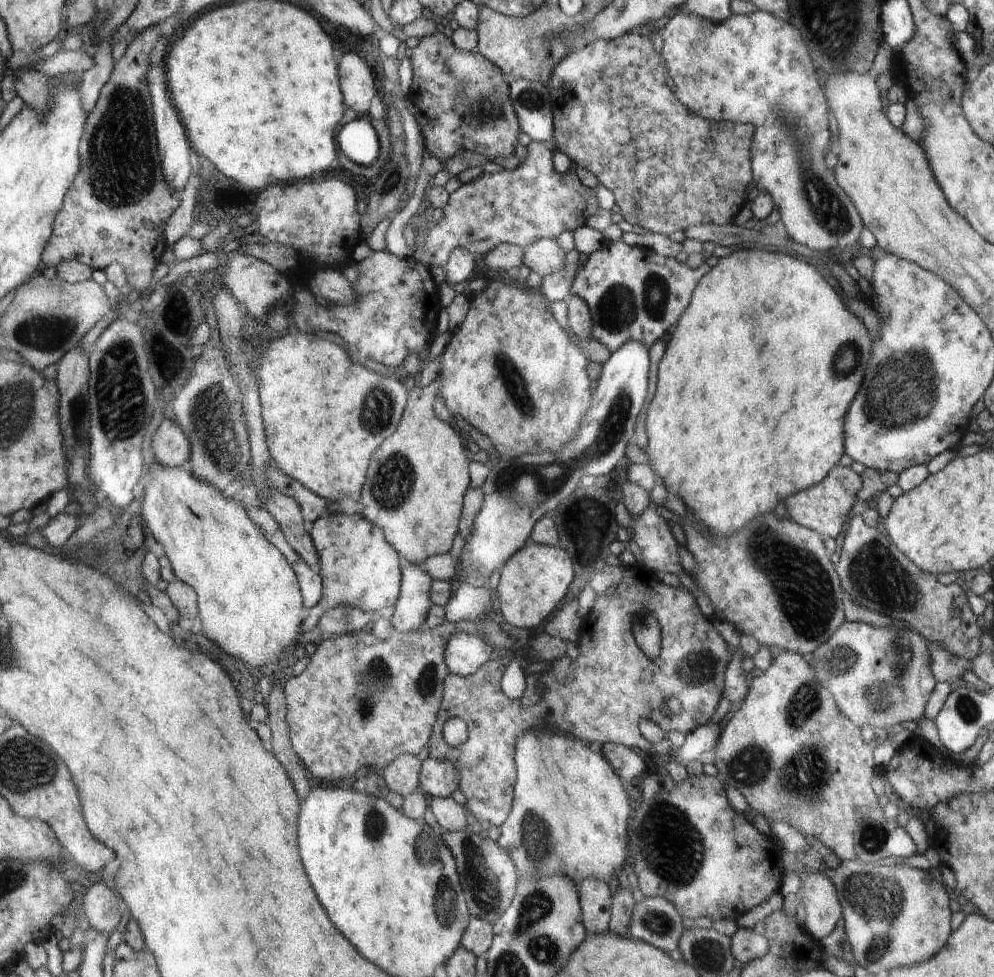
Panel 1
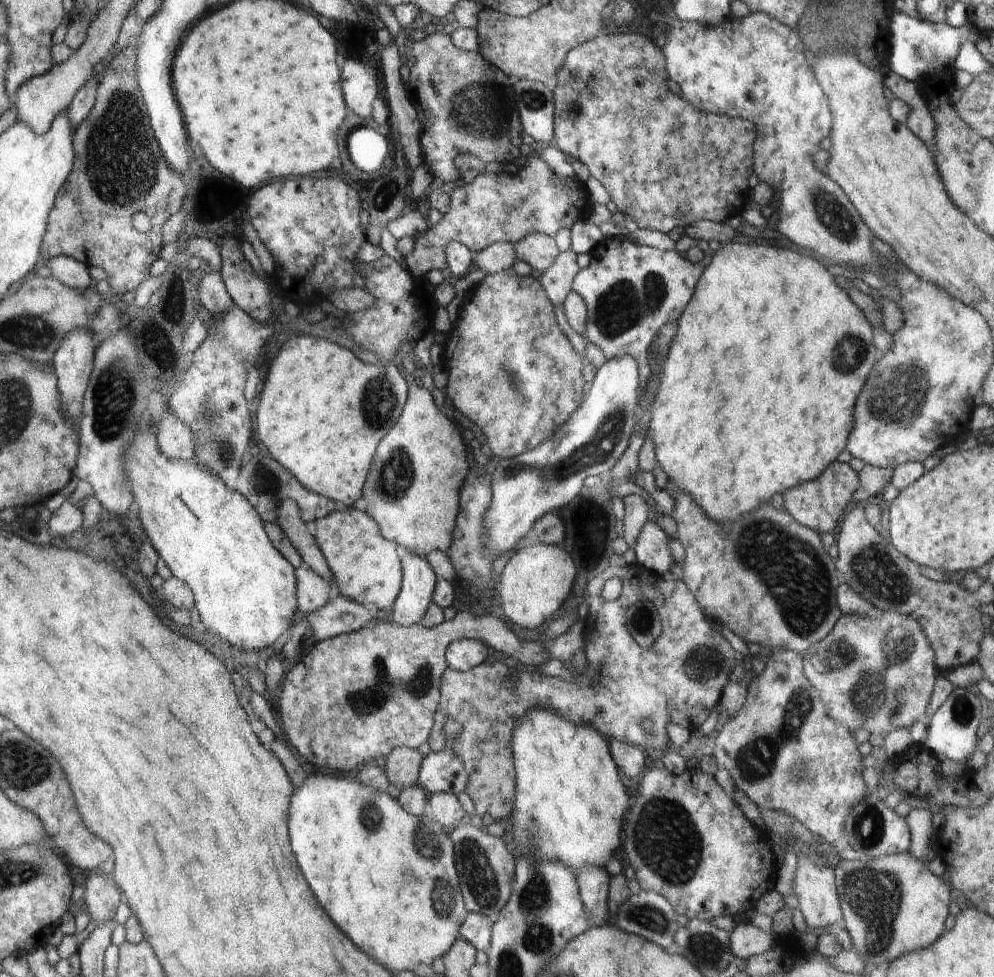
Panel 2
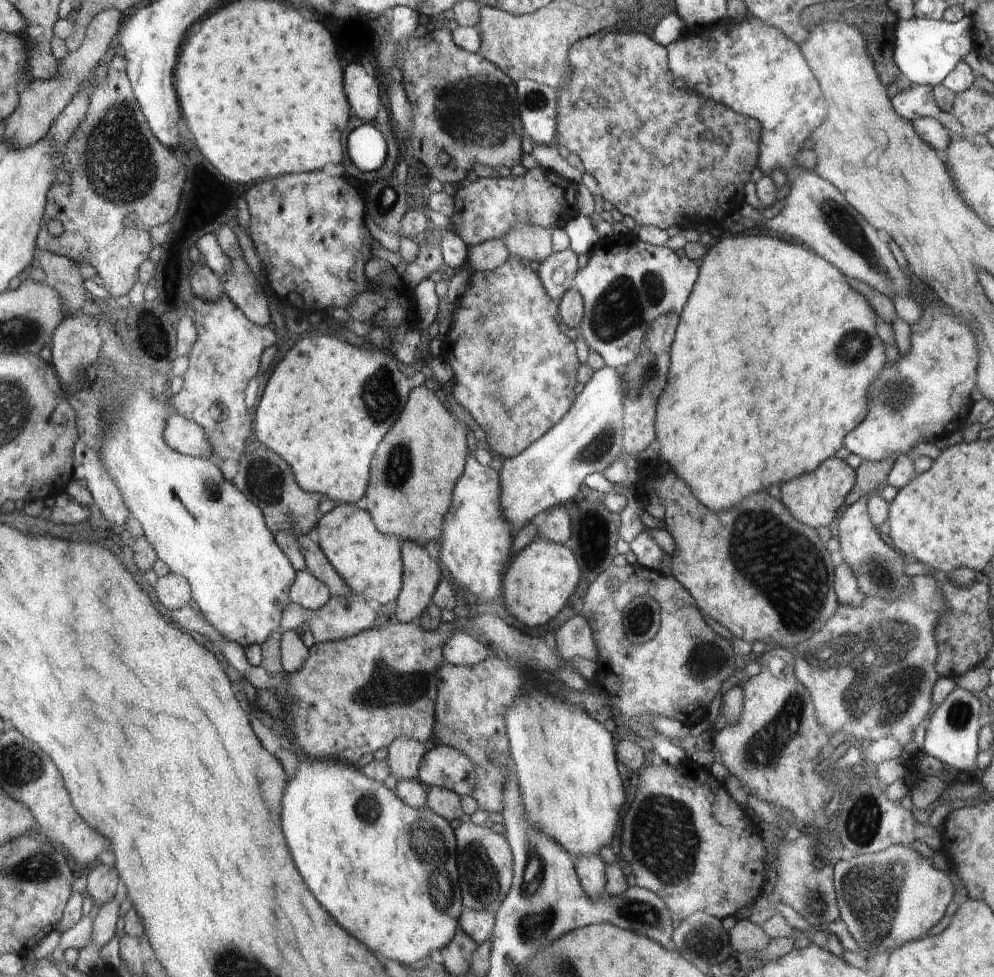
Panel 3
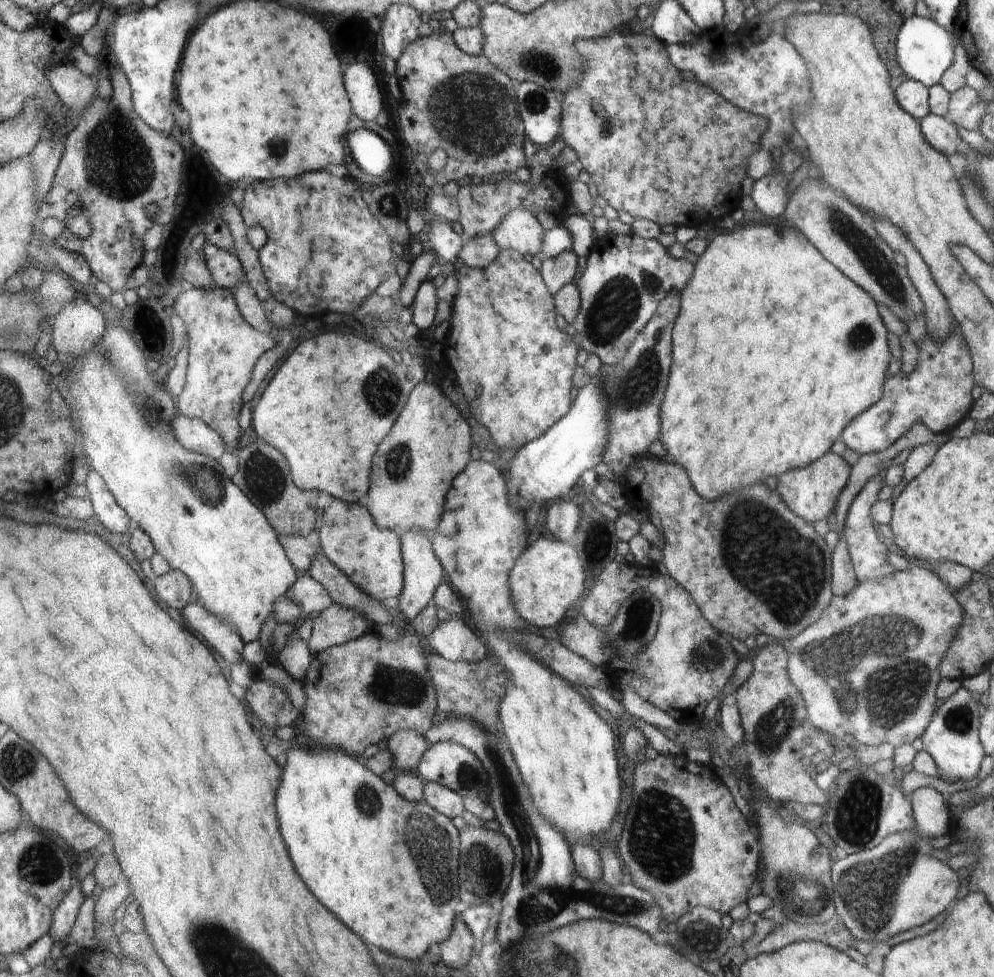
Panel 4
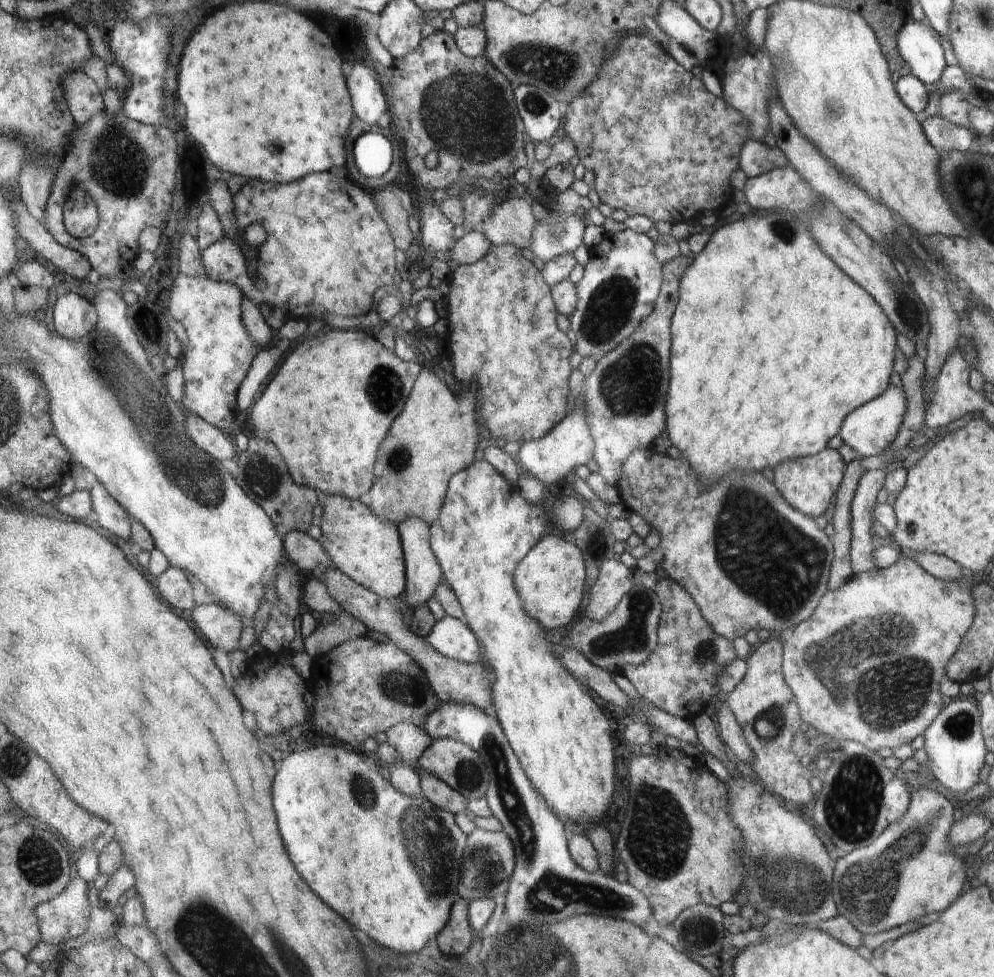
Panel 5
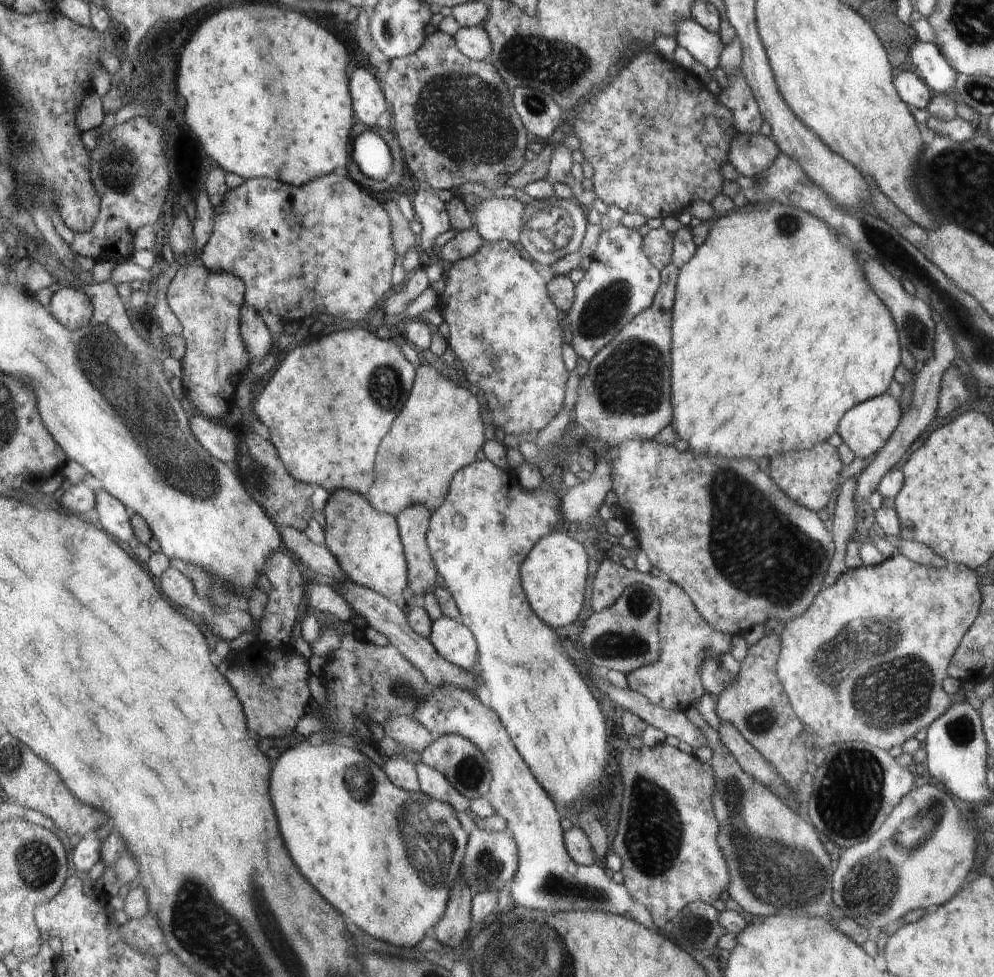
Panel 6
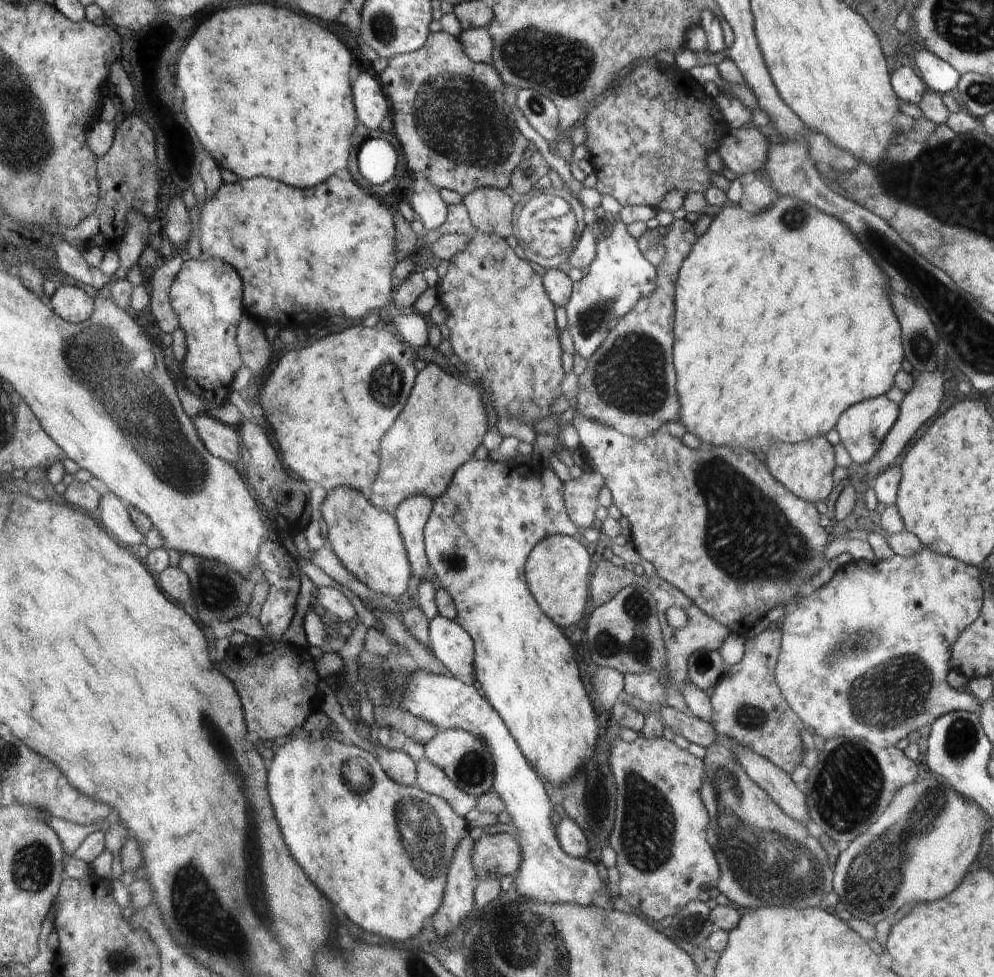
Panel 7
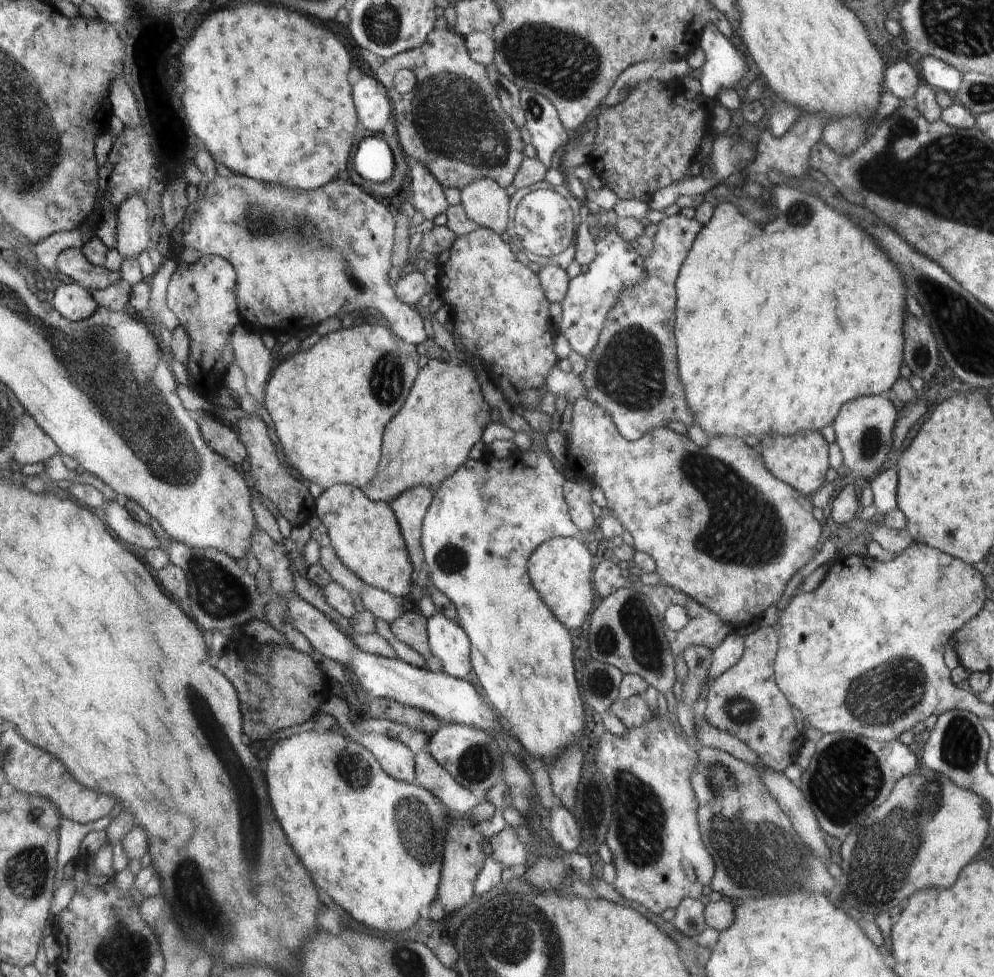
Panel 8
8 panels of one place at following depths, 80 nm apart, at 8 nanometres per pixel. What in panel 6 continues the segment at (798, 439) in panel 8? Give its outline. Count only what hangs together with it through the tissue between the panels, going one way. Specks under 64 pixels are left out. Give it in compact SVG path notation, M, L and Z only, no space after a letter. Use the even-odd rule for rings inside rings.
M826 441L814 445L810 450L776 454L770 462L770 478L786 497L798 502L801 507L818 512L826 508L832 492L842 483L840 474L843 468L844 464L840 461L837 448Z

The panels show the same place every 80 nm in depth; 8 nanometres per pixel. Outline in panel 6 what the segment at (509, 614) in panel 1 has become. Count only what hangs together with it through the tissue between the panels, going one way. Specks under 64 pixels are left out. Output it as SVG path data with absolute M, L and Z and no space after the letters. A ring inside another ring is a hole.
M568 530L554 531L538 541L538 550L526 558L526 566L522 566L522 586L526 586L526 598L530 598L530 606L538 610L538 616L550 626L568 626L576 620L580 608L584 604L584 588L588 578L588 556L585 548L574 540Z

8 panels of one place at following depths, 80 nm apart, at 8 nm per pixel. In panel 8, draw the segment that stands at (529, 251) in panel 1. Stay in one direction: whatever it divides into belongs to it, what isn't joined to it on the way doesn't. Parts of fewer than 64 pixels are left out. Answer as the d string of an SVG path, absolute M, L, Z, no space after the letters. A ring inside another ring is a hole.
M478 179L478 182L473 182L468 189L461 190L460 188L460 196L461 205L470 220L480 227L486 227L502 235L508 222L508 194L494 179Z

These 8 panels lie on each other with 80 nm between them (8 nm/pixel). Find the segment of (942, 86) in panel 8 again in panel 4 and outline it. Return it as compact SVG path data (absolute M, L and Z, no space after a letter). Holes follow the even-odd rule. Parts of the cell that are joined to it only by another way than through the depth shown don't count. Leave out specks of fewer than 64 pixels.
M912 15L903 21L899 28L896 47L896 60L904 74L927 87L941 82L944 72L950 68L955 59L954 49L960 44L961 38L953 29L939 25L934 19L920 18Z

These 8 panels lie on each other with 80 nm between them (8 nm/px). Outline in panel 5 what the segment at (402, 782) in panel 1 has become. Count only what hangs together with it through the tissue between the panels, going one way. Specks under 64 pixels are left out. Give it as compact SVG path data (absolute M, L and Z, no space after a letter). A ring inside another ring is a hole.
M400 723L386 732L387 743L397 748L400 761L417 769L421 754L432 744L431 736L412 723Z

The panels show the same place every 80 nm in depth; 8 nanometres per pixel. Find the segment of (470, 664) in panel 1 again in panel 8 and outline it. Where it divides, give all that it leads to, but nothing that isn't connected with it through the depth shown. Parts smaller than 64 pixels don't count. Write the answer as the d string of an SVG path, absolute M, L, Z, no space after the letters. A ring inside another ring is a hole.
M436 613L428 619L429 647L440 660L443 672L457 679L467 679L470 670L469 635L455 620Z

